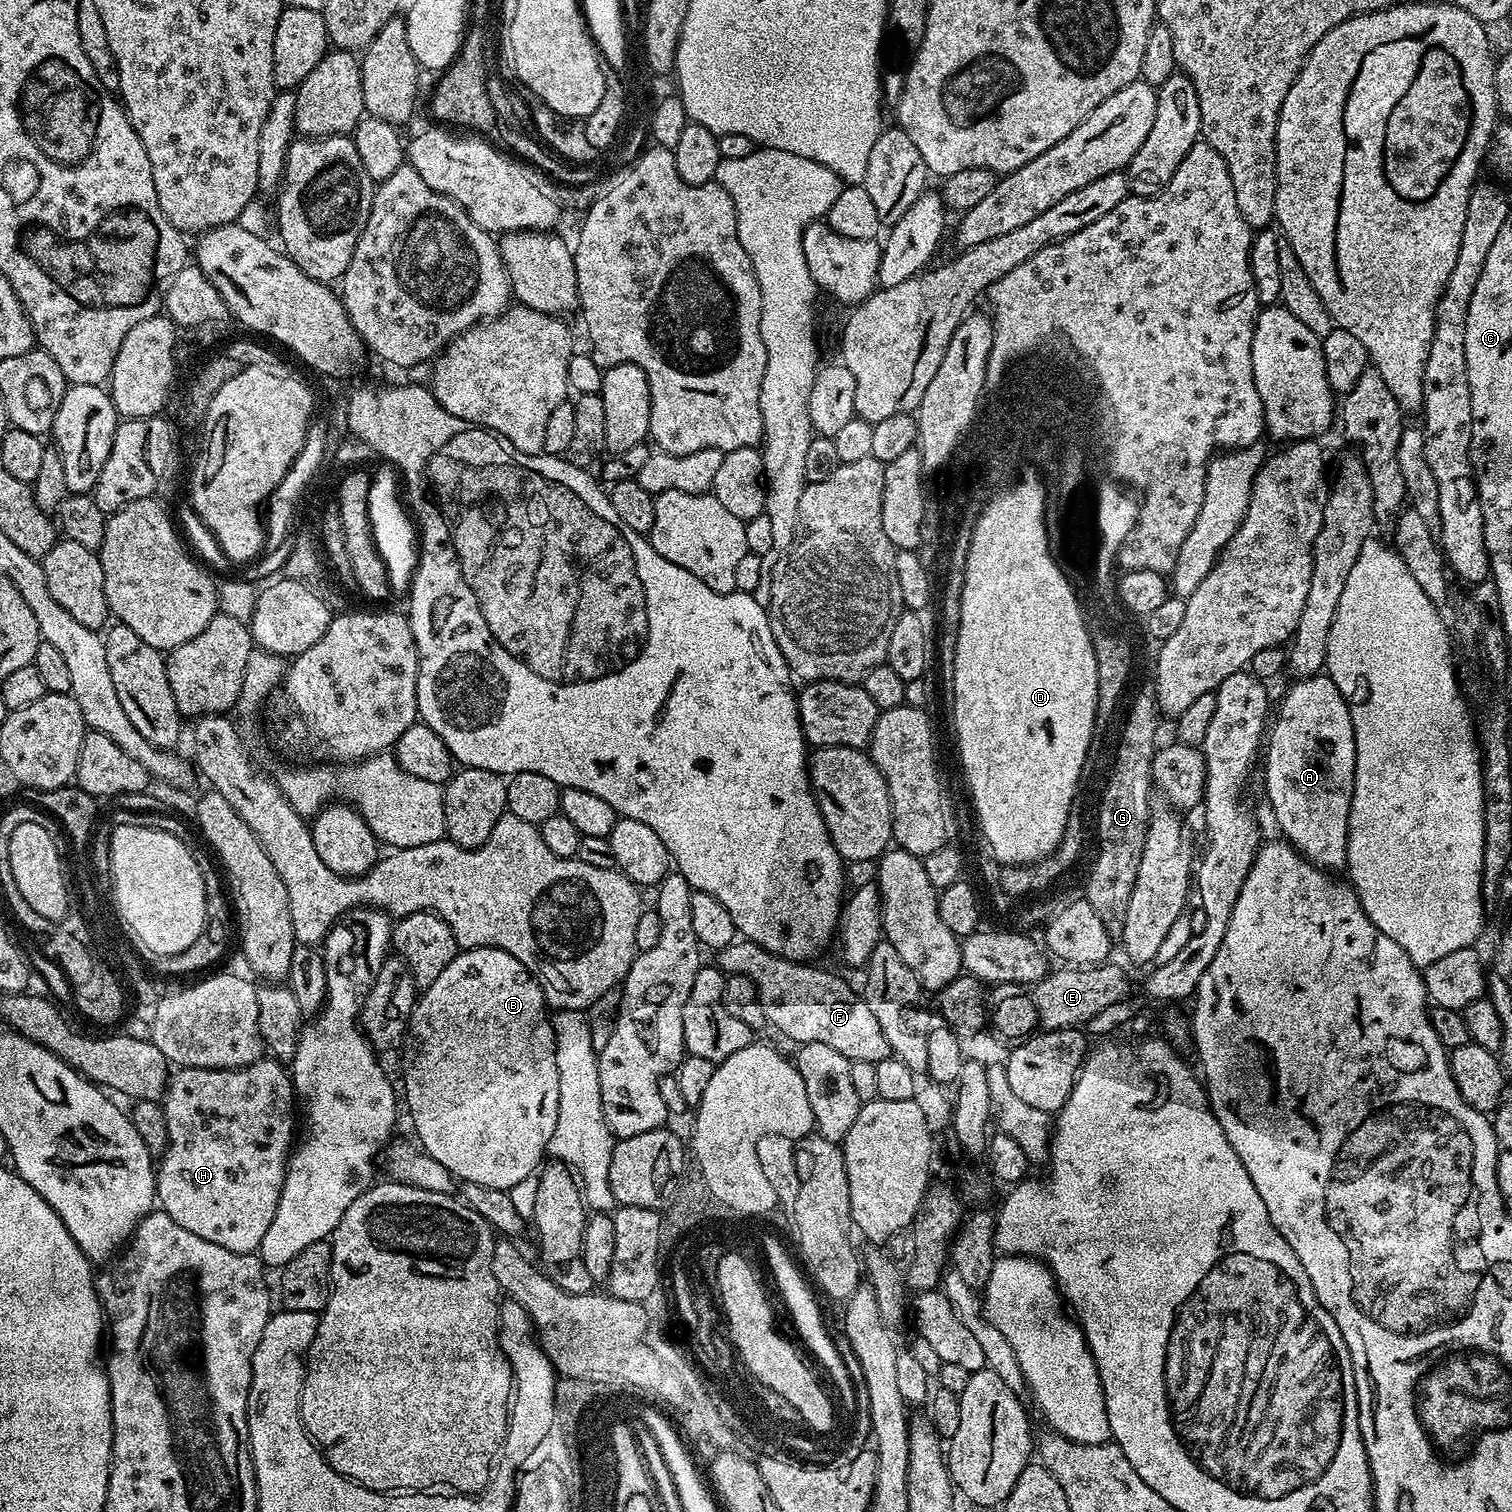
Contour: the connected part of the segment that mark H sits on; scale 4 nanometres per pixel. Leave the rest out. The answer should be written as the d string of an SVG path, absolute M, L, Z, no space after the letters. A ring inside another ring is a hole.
M261 1058L244 1068L173 1071L162 1097L168 1148L159 1157L156 1168L156 1199L162 1211L170 1214L182 1230L190 1230L190 1234L198 1234L198 1238L206 1238L206 1242L214 1242L222 1250L255 1253L270 1222L274 1222L284 1169L294 1144L292 1100L294 1089L289 1069L276 1058Z

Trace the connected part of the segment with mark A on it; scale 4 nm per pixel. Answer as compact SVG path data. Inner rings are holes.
M1327 674L1306 676L1295 683L1280 709L1275 709L1266 736L1264 792L1277 826L1284 831L1283 839L1317 868L1343 869L1348 862L1348 819L1356 765L1350 710Z

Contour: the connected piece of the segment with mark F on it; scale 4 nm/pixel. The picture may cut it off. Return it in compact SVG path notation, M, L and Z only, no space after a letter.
M737 938L730 946L719 949L715 953L715 963L721 972L728 976L745 976L750 978L762 998L762 1004L766 1010L766 1018L771 1027L776 1027L788 1040L793 1040L793 1045L799 1046L810 1042L822 1042L838 1050L847 1060L858 1062L882 1062L890 1055L886 1034L882 1034L882 1026L878 1024L878 1018L874 1016L874 1010L868 1005L867 999L860 996L840 976L827 972L824 968L811 968L813 965L799 960L787 960L762 946L758 946L753 940Z

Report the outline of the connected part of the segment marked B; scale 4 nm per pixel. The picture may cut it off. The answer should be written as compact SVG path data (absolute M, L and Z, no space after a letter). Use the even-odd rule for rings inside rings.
M469 948L457 951L450 966L446 966L446 970L442 970L442 974L438 974L438 978L434 978L434 982L430 982L430 986L419 993L416 1008L412 1011L412 1020L408 1024L407 1039L412 1040L412 1053L404 1064L402 1100L403 1103L404 1100L408 1103L408 1112L412 1115L413 1126L416 1127L415 1139L419 1147L428 1152L434 1162L442 1162L442 1166L446 1166L446 1170L453 1177L470 1184L510 1190L518 1186L518 1182L529 1179L541 1167L540 1159L545 1159L548 1143L554 1134L554 1122L558 1122L556 1034L540 981L526 970L526 966L522 966L522 962L518 962L518 958L506 954L506 950L501 948Z

